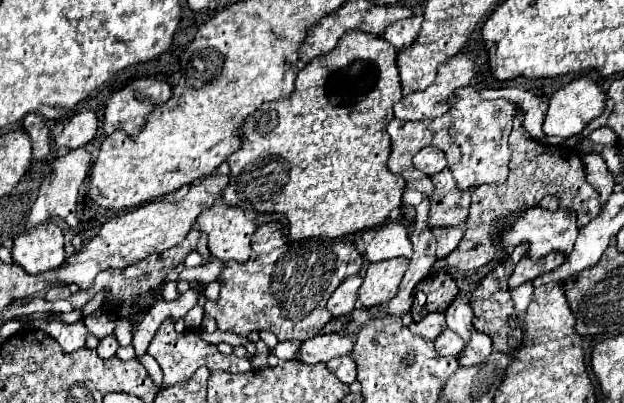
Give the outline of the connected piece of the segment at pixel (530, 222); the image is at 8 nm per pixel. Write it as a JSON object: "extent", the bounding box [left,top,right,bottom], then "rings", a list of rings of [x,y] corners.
{"extent":[501,207,577,259],"rings":[[[531,207],[531,209],[525,209],[519,215],[519,219],[515,223],[511,223],[511,227],[503,227],[501,239],[503,239],[505,247],[515,247],[515,245],[527,241],[531,259],[541,259],[541,257],[549,255],[551,251],[569,255],[573,251],[573,243],[575,243],[575,237],[577,237],[575,221],[577,221],[577,217],[575,217],[573,211],[565,211],[565,209],[549,211],[549,209],[543,209],[543,207]]]}

